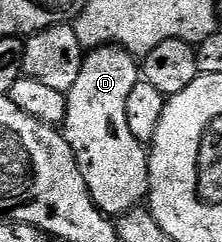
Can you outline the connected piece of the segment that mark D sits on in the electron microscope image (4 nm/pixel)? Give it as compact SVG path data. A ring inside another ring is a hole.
M107 44L98 47L97 50L89 51L83 57L80 76L76 76L76 84L72 84L70 93L66 95L66 121L64 123L66 139L76 156L76 164L80 164L80 176L84 176L84 184L88 184L88 192L92 196L92 200L98 205L98 209L107 216L121 216L130 210L141 207L147 201L150 192L150 159L148 157L147 147L140 140L136 140L136 136L132 136L131 130L128 129L128 96L132 92L132 88L136 88L139 80L139 59L135 55L129 54L127 50L122 49L121 46Z

